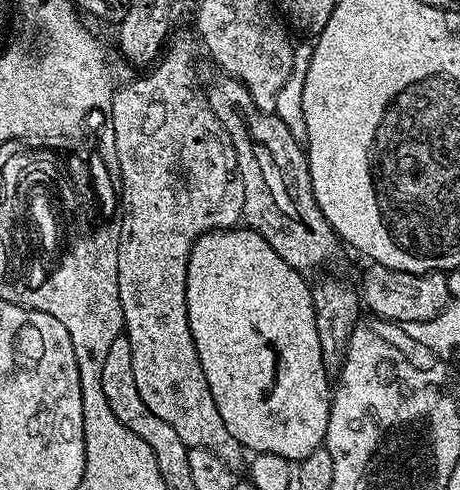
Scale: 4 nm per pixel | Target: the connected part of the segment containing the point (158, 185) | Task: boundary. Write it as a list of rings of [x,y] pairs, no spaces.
[[[171,46],[160,55],[152,69],[142,73],[145,74],[142,78],[114,93],[111,107],[111,137],[115,140],[119,160],[121,235],[117,287],[125,321],[123,336],[131,344],[131,368],[135,371],[135,388],[139,388],[143,404],[147,404],[159,420],[167,420],[185,446],[207,448],[215,452],[223,464],[237,468],[243,448],[239,440],[227,432],[227,424],[223,424],[223,416],[219,416],[219,408],[215,408],[187,320],[187,260],[191,248],[203,235],[211,230],[236,227],[242,221],[245,213],[243,180],[237,171],[237,153],[229,133],[209,106],[208,97],[197,87],[192,56],[181,46]]]

